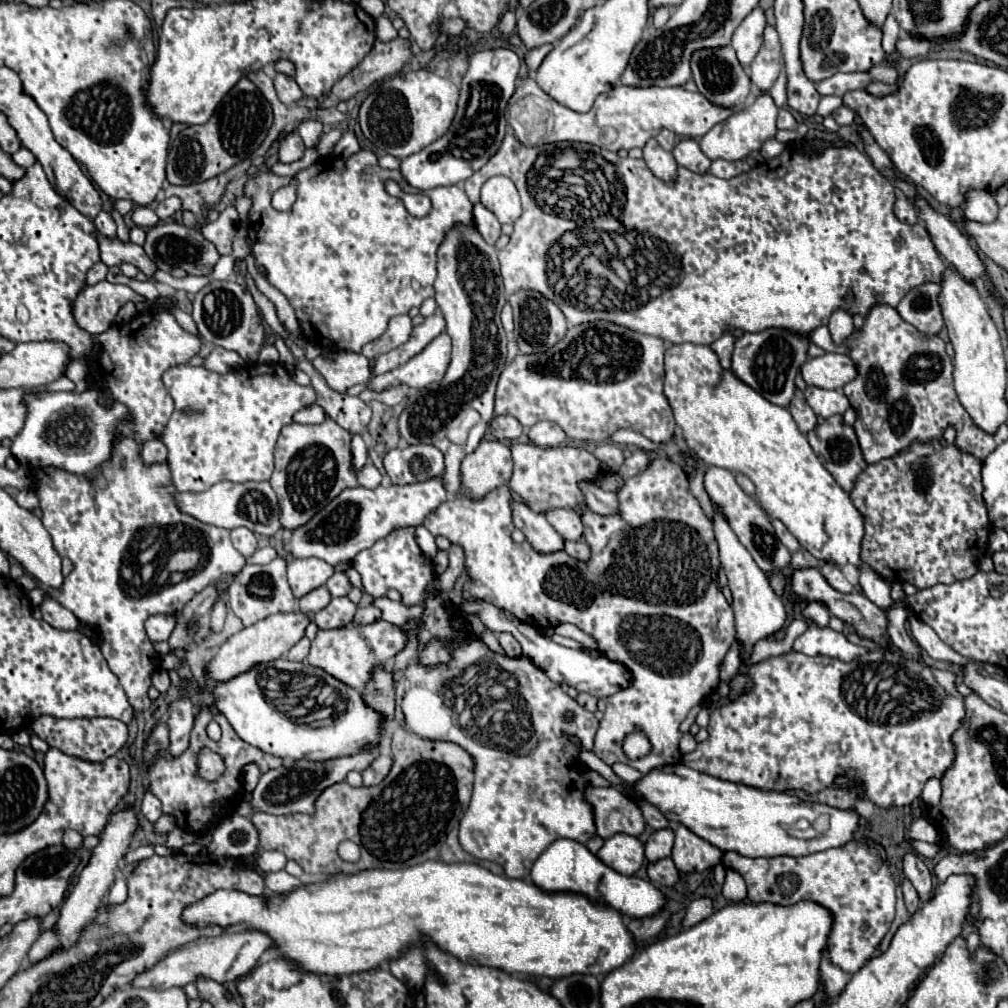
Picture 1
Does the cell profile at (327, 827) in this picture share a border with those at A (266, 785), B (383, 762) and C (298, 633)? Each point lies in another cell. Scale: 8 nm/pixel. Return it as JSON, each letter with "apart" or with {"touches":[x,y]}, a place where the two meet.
{"A":{"touches":[298,812]},"B":{"touches":[384,777]},"C":"apart"}

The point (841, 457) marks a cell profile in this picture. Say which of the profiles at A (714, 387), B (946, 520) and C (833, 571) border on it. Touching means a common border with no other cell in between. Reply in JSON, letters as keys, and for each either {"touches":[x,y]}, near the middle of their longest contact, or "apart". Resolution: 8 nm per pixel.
{"A":{"touches":[824,465]},"B":{"touches":[857,476]},"C":"apart"}

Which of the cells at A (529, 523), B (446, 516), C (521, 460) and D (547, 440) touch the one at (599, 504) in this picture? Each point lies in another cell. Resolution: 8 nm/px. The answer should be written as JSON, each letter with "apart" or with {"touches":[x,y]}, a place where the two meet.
{"A":"apart","B":{"touches":[608,515]},"C":{"touches":[583,492]},"D":"apart"}

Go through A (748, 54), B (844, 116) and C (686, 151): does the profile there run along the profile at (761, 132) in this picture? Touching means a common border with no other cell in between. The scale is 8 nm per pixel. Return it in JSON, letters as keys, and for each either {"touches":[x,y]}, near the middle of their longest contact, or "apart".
{"A":"apart","B":"apart","C":{"touches":[703,152]}}

